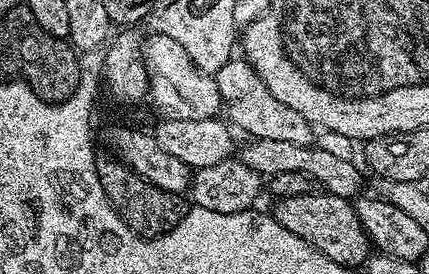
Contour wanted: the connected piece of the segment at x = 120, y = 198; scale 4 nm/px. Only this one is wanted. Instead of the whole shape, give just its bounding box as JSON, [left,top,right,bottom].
[97,157,189,239]

